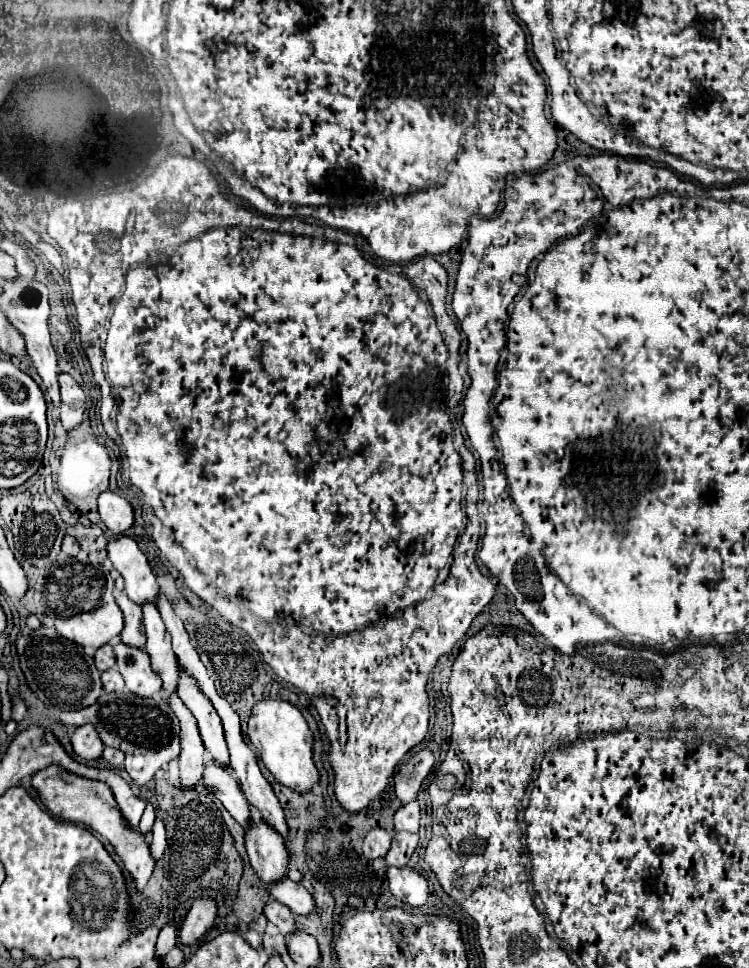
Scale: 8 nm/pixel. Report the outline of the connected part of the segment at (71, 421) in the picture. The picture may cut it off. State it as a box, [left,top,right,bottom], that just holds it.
[60,373,86,431]

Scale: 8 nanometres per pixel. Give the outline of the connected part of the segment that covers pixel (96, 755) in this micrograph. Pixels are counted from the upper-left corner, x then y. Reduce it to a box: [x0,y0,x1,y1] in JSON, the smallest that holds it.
[70,727,104,761]

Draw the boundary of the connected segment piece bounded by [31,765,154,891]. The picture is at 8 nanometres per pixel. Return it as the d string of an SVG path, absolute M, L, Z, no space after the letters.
M56 765L40 770L32 779L32 787L38 791L40 801L50 809L50 813L62 817L64 821L92 827L102 837L106 837L124 861L124 869L128 877L132 877L136 891L142 891L146 887L154 871L154 859L150 857L150 837L146 841L140 831L128 831L128 827L124 827L124 819L120 819L120 811L116 811L116 801L112 799L112 791L106 783L80 779L78 775L72 775Z

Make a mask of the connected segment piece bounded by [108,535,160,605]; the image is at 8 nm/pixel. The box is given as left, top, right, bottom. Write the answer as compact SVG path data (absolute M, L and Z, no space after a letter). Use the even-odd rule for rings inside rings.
M128 535L112 539L108 543L108 559L112 561L114 569L124 577L126 593L134 603L158 603L160 589L156 583L156 575L134 539L130 539Z

